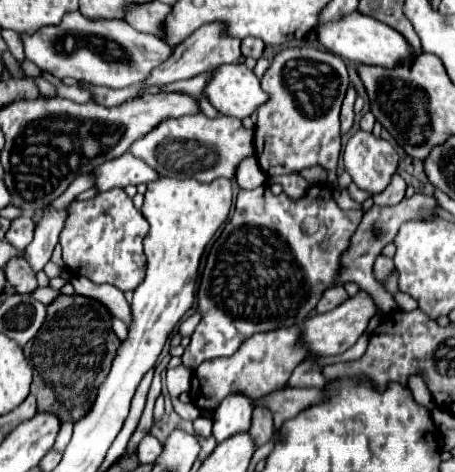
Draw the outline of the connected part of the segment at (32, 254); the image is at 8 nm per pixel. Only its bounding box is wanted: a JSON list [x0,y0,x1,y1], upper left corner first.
[25,207,67,271]

